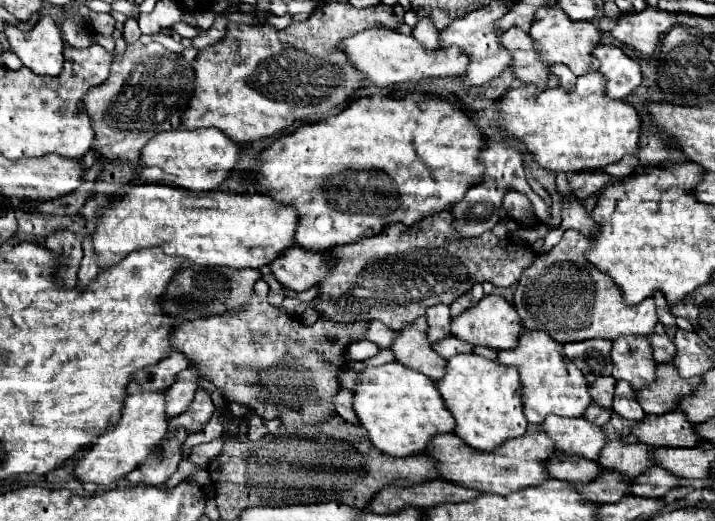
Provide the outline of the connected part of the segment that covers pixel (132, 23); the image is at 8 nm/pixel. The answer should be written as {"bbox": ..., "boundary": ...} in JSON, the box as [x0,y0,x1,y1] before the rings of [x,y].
{"bbox":[123,18,141,44],"boundary":[[[129,18],[129,20],[125,22],[125,26],[123,26],[123,38],[125,38],[125,42],[127,42],[127,44],[137,42],[139,36],[141,36],[141,30],[139,30],[139,26],[137,26],[137,20],[135,20],[135,18]]]}

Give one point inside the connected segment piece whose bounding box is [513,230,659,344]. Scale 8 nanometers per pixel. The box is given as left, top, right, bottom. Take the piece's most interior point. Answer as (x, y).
(548, 297)

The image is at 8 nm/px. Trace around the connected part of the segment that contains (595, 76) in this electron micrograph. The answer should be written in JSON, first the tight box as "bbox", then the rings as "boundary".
{"bbox":[497,72,639,172],"boundary":[[[601,72],[579,76],[575,88],[569,92],[559,86],[547,88],[537,98],[531,98],[531,92],[523,90],[515,100],[515,90],[509,90],[499,100],[497,118],[499,122],[505,120],[501,128],[509,136],[523,140],[541,166],[557,172],[605,168],[607,164],[619,162],[625,154],[639,152],[639,114],[629,102],[607,96],[607,78]]]}

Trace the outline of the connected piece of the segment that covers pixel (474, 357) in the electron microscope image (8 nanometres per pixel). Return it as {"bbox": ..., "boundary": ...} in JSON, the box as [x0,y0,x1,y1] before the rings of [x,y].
{"bbox":[437,354,529,450],"boundary":[[[457,354],[447,362],[447,376],[437,382],[437,388],[457,420],[455,434],[475,450],[495,450],[511,438],[527,432],[529,422],[523,414],[521,382],[515,366],[485,360],[479,354]]]}

